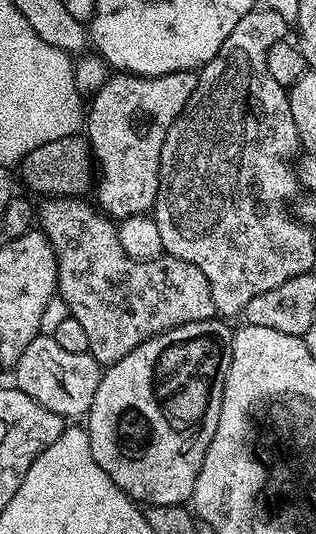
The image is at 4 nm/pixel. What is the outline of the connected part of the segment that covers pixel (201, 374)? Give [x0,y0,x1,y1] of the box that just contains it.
[86,317,233,507]

